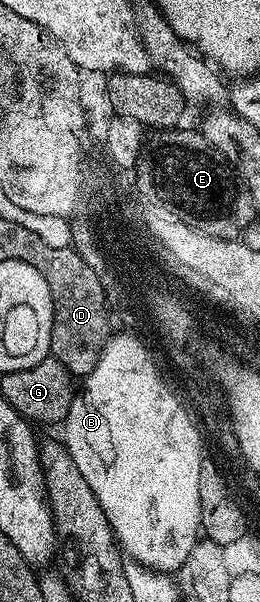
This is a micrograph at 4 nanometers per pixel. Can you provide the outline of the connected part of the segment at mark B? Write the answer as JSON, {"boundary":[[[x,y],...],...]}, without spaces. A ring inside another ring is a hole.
{"boundary":[[[118,338],[118,342],[108,344],[106,354],[96,362],[98,370],[94,370],[88,383],[81,383],[74,403],[68,408],[64,423],[65,448],[72,460],[76,460],[76,468],[80,468],[92,492],[96,492],[96,500],[100,500],[100,508],[104,508],[104,516],[108,516],[119,547],[140,565],[173,575],[174,570],[181,571],[185,567],[192,548],[200,541],[202,434],[182,407],[181,400],[166,387],[156,358],[152,355],[146,358],[146,350],[142,350],[138,342]]]}

